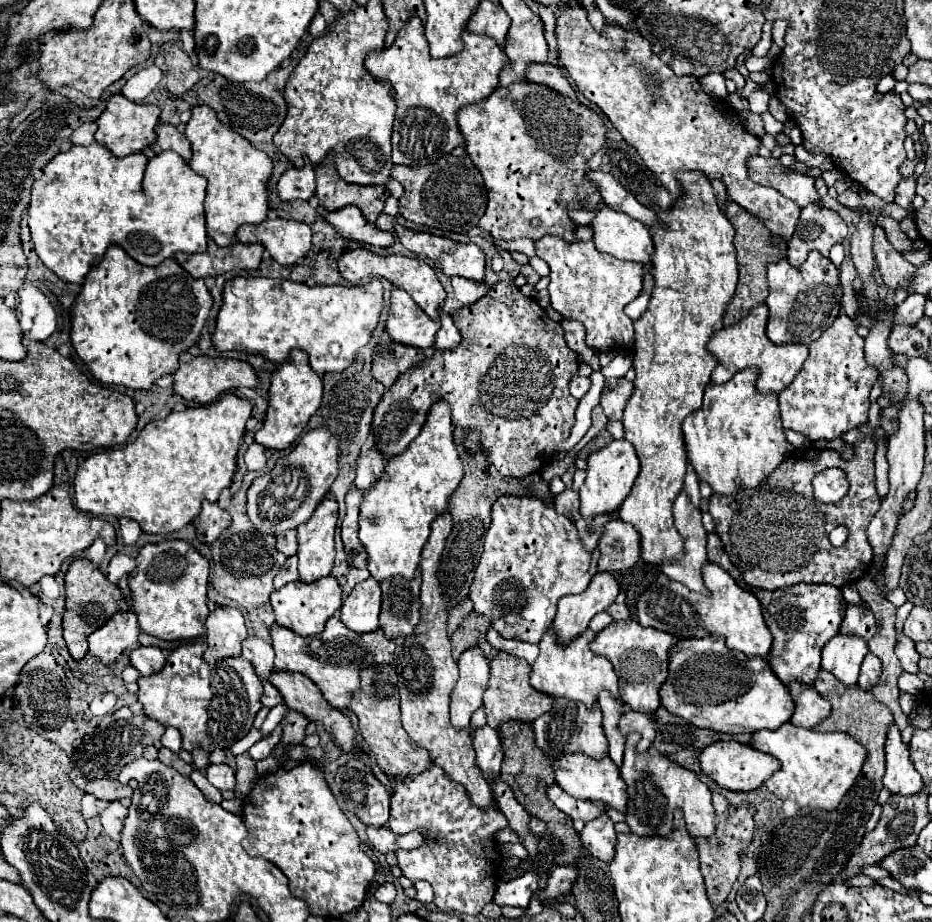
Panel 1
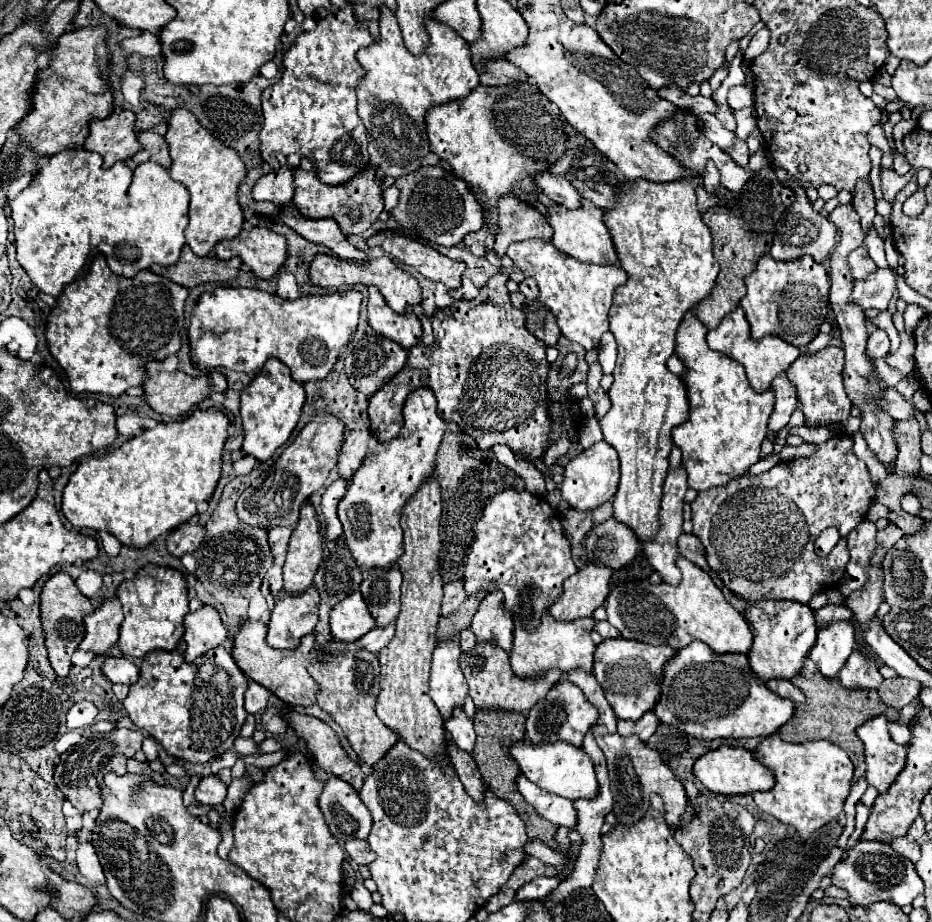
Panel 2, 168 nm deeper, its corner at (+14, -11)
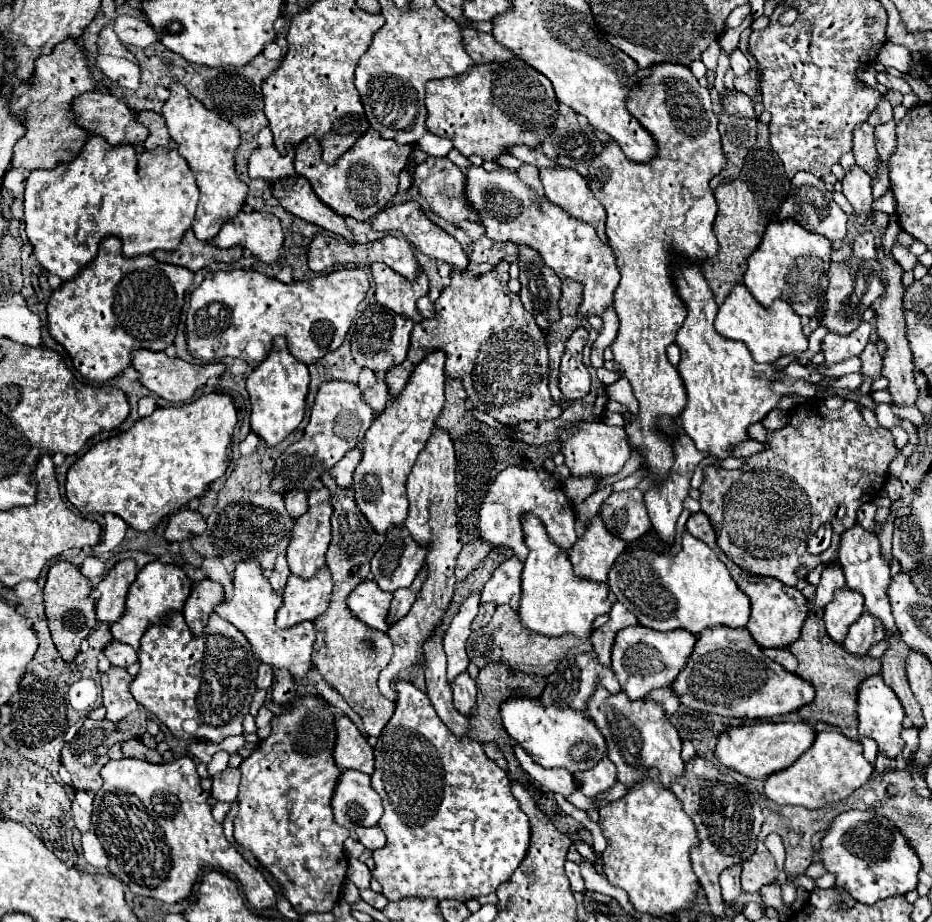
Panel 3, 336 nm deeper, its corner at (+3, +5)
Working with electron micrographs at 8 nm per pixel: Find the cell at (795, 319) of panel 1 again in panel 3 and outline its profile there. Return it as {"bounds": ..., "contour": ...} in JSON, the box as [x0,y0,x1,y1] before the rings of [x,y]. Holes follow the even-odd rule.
{"bounds":[743,220,831,318],"contour":[[[771,220],[761,244],[747,258],[743,284],[763,306],[771,306],[773,300],[781,298],[789,302],[801,318],[813,318],[821,308],[823,290],[827,288],[827,270],[831,264],[829,256],[831,242],[825,236],[807,232],[793,220]]]}

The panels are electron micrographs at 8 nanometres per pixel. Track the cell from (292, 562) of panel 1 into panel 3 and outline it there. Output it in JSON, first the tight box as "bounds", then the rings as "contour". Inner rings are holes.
{"bounds":[269,554,291,590],"contour":[[[279,554],[279,556],[277,556],[277,562],[275,562],[275,568],[273,568],[273,572],[271,572],[271,578],[269,578],[273,590],[283,590],[285,584],[287,584],[289,574],[291,574],[291,570],[289,570],[289,566],[287,566],[285,554]]]}

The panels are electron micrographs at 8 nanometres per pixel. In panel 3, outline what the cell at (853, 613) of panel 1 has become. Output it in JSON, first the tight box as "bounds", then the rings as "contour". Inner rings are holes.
{"bounds":[815,564,845,608],"contour":[[[829,564],[823,572],[821,572],[821,580],[817,584],[817,596],[815,596],[815,606],[817,608],[825,608],[831,598],[833,598],[833,592],[837,588],[843,588],[845,584],[845,576],[843,576],[843,570],[839,568],[839,564]]]}

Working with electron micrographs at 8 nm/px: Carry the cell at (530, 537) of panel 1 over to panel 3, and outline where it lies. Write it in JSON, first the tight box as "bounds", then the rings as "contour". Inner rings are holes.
{"bounds":[479,466,575,560],"contour":[[[507,466],[499,476],[493,480],[489,490],[485,492],[485,498],[479,506],[479,534],[483,540],[497,546],[509,546],[519,560],[527,558],[527,546],[523,542],[521,532],[521,514],[531,512],[539,516],[545,524],[545,530],[549,538],[563,550],[569,550],[575,540],[575,514],[573,514],[573,502],[567,500],[563,494],[563,486],[547,472],[547,470],[527,470],[519,466]]]}

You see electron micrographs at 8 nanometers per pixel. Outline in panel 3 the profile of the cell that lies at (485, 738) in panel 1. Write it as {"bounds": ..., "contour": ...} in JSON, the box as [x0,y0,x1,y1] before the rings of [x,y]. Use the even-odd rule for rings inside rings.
{"bounds":[451,672,477,716],"contour":[[[463,672],[459,674],[453,682],[451,682],[451,690],[453,690],[453,704],[455,708],[465,714],[471,716],[475,712],[475,696],[477,696],[477,688],[475,688],[475,680]]]}

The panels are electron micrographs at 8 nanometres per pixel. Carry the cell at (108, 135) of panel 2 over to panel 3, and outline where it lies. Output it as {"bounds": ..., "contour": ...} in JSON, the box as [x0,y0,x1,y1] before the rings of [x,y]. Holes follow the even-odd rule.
{"bounds":[73,90,149,146],"contour":[[[91,90],[91,92],[85,92],[79,98],[75,98],[73,116],[81,128],[85,128],[91,134],[95,132],[95,134],[107,138],[107,142],[113,146],[117,146],[117,144],[139,144],[139,142],[145,142],[145,138],[149,136],[147,128],[135,120],[133,112],[125,104],[125,100],[119,100],[113,94],[107,94],[101,90]]]}

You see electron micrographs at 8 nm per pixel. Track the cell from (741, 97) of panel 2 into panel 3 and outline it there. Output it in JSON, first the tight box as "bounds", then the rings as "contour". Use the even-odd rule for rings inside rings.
{"bounds":[729,48,751,76],"contour":[[[735,48],[735,50],[731,52],[729,60],[731,60],[731,68],[733,68],[735,76],[743,76],[743,74],[747,74],[747,72],[751,70],[751,64],[749,64],[747,56],[745,56],[739,48]]]}

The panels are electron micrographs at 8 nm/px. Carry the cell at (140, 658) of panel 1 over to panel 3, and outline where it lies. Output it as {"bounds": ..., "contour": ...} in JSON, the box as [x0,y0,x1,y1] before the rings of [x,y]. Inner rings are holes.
{"bounds":[103,642,137,668],"contour":[[[109,642],[103,650],[103,654],[107,656],[107,660],[113,664],[113,666],[121,666],[121,668],[127,668],[131,664],[137,662],[137,652],[129,646],[129,644],[123,644],[123,642]]]}

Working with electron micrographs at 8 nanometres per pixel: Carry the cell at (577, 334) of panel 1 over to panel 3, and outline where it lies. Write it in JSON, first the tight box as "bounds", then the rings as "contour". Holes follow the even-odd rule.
{"bounds":[519,246,561,320],"contour":[[[519,246],[519,282],[521,302],[533,316],[547,320],[559,320],[557,302],[561,298],[561,280],[543,264],[539,252],[527,246]]]}

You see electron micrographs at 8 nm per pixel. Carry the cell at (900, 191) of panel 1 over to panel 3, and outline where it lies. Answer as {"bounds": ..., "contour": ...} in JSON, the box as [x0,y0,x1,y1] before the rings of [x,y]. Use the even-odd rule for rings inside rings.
{"bounds":[875,120,895,164],"contour":[[[895,120],[875,126],[875,148],[879,158],[889,164],[889,156],[895,152]]]}

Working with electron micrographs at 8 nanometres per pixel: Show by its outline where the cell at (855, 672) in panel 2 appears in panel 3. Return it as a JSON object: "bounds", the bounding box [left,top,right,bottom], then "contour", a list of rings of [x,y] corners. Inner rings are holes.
{"bounds":[843,612,885,654],"contour":[[[865,612],[847,630],[847,640],[843,640],[843,648],[853,654],[867,654],[867,650],[873,644],[881,642],[883,638],[885,638],[883,624],[879,624],[879,620],[875,620],[875,616]]]}

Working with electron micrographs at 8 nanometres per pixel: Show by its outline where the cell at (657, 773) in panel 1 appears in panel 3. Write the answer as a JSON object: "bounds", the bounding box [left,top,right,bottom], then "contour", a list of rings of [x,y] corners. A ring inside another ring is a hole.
{"bounds":[587,684,683,788],"contour":[[[597,684],[591,700],[587,702],[587,714],[595,720],[601,734],[607,740],[607,756],[617,768],[617,780],[631,788],[641,780],[647,768],[657,768],[661,782],[669,788],[675,776],[683,774],[681,760],[681,738],[677,728],[669,722],[663,708],[653,700],[631,702],[625,692],[611,694],[601,684]]]}

